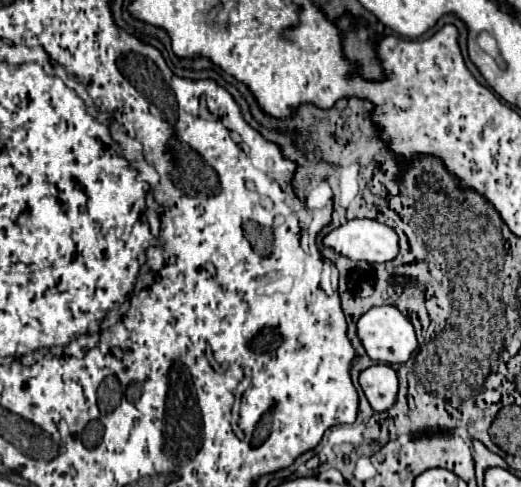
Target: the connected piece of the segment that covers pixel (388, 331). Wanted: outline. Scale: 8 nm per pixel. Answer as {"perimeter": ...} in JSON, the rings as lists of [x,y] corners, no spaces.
{"perimeter":[[[395,306],[371,308],[367,314],[363,314],[359,318],[357,324],[359,324],[359,328],[357,328],[359,338],[361,338],[367,354],[373,360],[379,360],[379,362],[385,362],[385,364],[405,364],[413,356],[417,346],[419,346],[413,324]]]}

